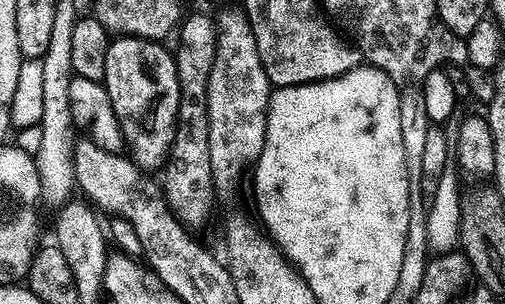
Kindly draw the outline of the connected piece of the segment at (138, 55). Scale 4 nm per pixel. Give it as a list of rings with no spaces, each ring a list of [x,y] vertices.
[[[116,36],[109,41],[106,52],[106,72],[104,87],[112,101],[114,112],[124,132],[124,139],[130,151],[130,157],[141,170],[152,172],[155,166],[163,167],[172,149],[172,141],[176,135],[176,117],[180,103],[178,88],[178,72],[176,60],[171,49],[168,50],[159,41],[150,38],[134,38],[131,36]]]

